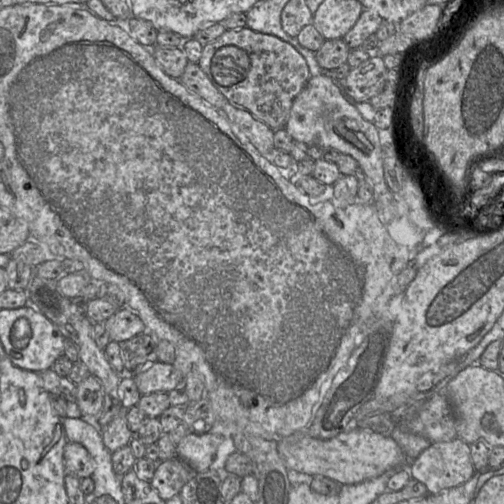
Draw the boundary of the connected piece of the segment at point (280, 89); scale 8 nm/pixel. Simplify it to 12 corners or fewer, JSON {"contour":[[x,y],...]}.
{"contour":[[227,29],[198,64],[273,130],[311,77],[276,36]]}

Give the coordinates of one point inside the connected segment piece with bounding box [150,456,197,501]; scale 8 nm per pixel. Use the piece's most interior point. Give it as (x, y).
(171, 475)

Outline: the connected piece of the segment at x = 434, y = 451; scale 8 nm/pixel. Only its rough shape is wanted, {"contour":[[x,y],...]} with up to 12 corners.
{"contour":[[432,443],[409,462],[429,494],[469,481],[470,445]]}

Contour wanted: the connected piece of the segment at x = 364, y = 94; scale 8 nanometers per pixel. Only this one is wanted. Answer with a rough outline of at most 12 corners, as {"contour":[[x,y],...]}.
{"contour":[[372,54],[351,68],[345,91],[369,102],[385,90],[383,56]]}

